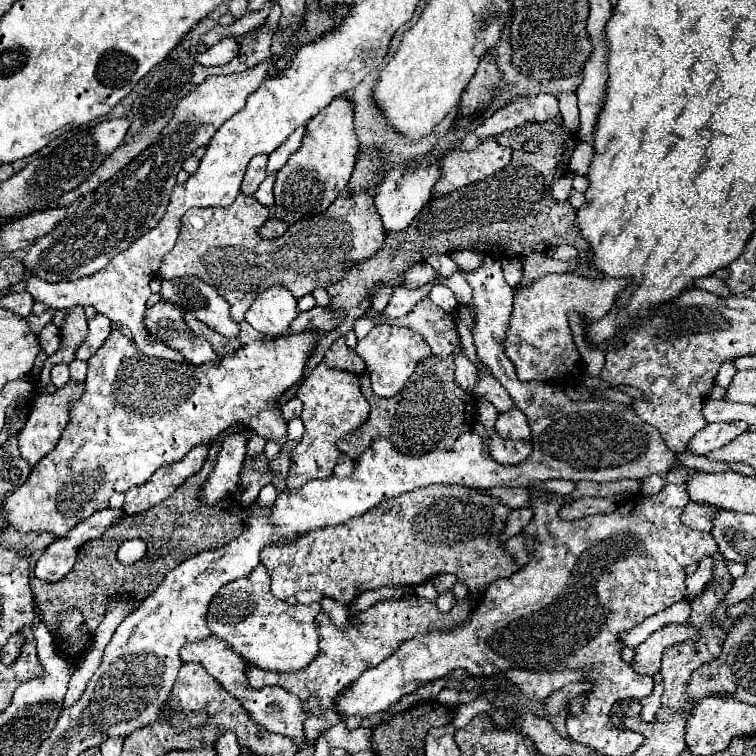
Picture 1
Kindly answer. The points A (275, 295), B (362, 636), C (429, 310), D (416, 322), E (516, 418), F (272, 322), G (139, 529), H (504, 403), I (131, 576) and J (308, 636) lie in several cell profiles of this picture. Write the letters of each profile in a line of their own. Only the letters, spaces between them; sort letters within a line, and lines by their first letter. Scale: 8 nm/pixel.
A F
B
C D
E
G I
H
J

